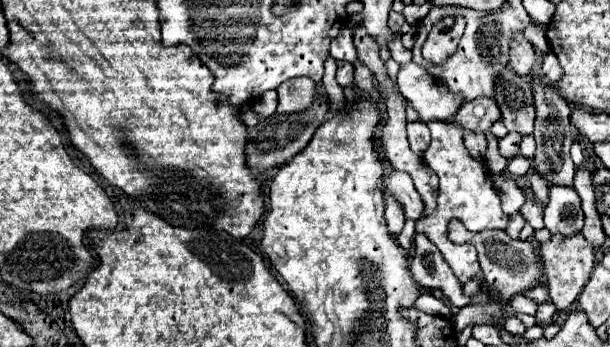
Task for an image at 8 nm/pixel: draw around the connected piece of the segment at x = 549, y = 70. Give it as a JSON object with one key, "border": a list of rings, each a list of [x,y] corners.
{"border":[[[548,51],[548,53],[544,55],[542,75],[544,75],[548,81],[554,81],[554,79],[558,79],[558,77],[562,75],[562,71],[560,71],[560,67],[558,67],[558,59],[556,59],[556,55],[552,55],[552,51]]]}

